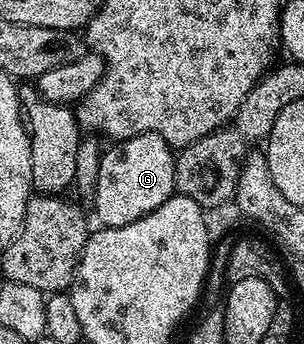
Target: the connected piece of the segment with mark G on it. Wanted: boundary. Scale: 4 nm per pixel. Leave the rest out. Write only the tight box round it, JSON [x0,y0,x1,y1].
[90,133,176,229]

